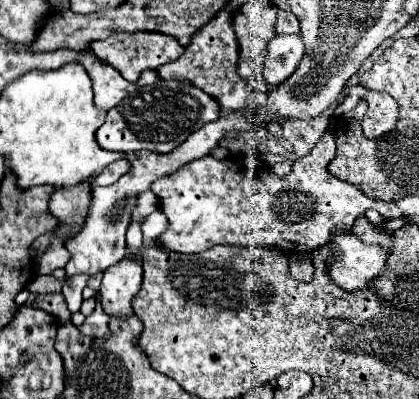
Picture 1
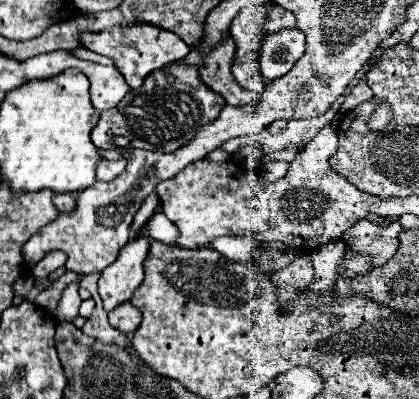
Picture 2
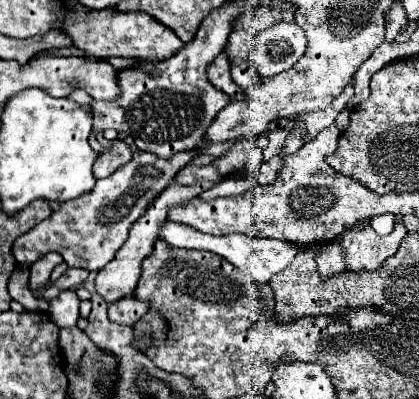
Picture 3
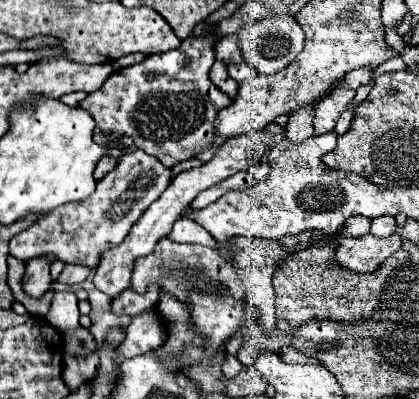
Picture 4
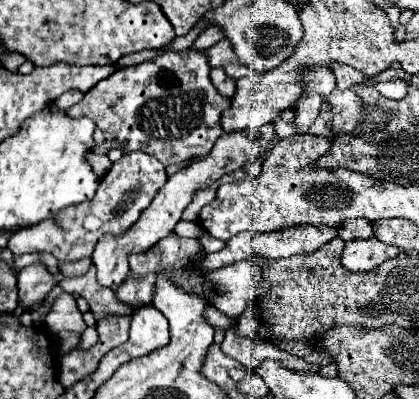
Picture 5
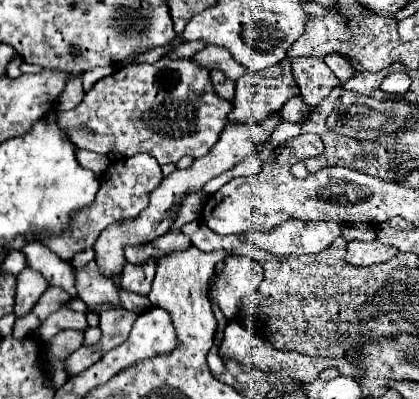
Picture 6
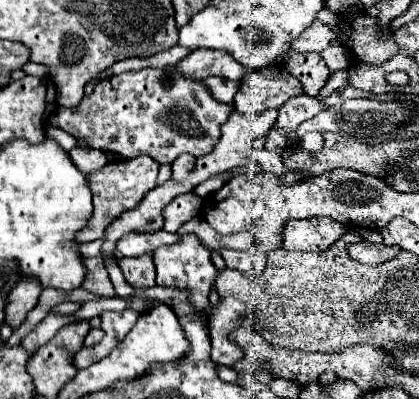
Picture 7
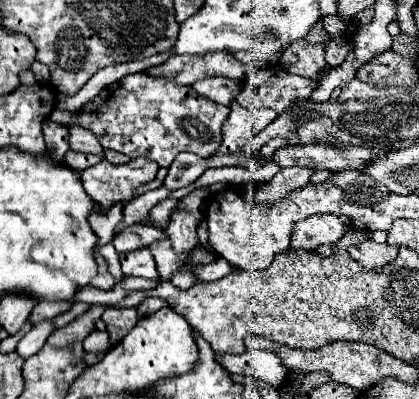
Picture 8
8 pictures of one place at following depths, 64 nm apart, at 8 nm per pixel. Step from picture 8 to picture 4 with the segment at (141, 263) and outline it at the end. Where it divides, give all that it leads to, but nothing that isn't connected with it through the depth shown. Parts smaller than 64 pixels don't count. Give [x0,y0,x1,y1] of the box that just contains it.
[112,284,160,318]

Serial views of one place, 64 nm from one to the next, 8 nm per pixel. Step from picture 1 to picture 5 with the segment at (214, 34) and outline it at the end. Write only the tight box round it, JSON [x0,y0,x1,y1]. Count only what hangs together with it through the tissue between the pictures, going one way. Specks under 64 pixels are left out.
[210,68,236,98]

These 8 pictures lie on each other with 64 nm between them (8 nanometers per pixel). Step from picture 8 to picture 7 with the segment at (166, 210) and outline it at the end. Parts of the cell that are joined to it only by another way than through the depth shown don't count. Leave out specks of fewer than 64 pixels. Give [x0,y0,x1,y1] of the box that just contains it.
[164,192,200,232]

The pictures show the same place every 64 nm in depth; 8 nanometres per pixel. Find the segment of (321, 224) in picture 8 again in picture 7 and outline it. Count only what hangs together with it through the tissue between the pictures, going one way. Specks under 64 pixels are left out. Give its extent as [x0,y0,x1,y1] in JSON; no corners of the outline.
[282,218,346,252]

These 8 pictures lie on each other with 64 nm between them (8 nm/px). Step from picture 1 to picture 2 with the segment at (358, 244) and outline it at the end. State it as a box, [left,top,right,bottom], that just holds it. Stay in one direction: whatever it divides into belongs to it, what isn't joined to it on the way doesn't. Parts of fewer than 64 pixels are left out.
[338,246,372,278]

